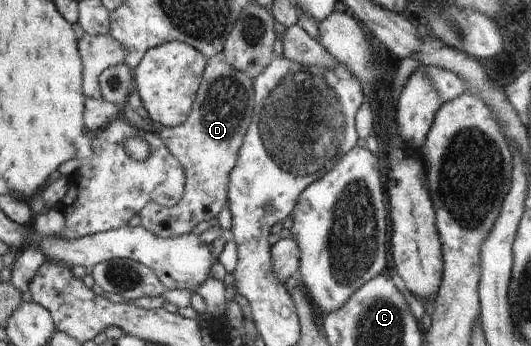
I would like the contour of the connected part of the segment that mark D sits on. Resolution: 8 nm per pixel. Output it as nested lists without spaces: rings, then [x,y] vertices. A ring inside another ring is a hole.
[[[218,53],[214,57],[207,59],[207,65],[202,75],[201,83],[196,93],[192,110],[184,124],[172,128],[162,129],[158,133],[158,137],[174,157],[178,157],[182,166],[186,169],[186,184],[184,195],[174,206],[158,205],[154,201],[146,203],[138,215],[142,220],[141,227],[148,229],[150,233],[154,233],[157,237],[170,238],[179,237],[192,232],[202,221],[210,222],[222,211],[223,205],[227,203],[228,183],[230,181],[230,173],[236,166],[239,150],[244,142],[244,135],[249,129],[252,115],[255,92],[253,80],[250,75],[246,75],[244,71],[234,69],[224,53]]]

